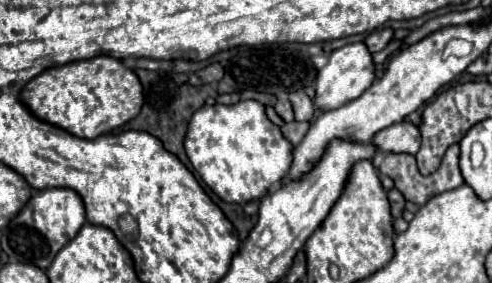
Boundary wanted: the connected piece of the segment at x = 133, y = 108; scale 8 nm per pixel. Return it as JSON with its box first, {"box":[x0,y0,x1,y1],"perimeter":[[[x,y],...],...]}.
{"box":[21,55,143,139],"perimeter":[[[101,55],[43,71],[23,87],[21,101],[39,119],[57,125],[75,137],[95,139],[139,115],[143,87],[133,69],[127,69],[119,59]]]}

